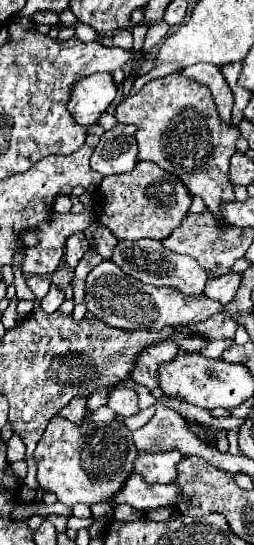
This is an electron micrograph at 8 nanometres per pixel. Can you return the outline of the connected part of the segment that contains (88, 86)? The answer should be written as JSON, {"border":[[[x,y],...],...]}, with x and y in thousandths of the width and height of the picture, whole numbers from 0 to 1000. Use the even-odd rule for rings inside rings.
{"border":[[[366,134],[287,160],[272,174],[264,200],[287,218],[335,233],[374,229],[390,211],[437,193],[453,182],[461,160],[437,134]]]}

